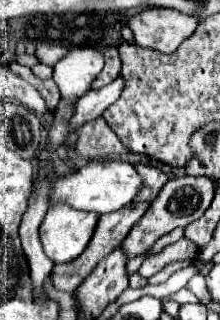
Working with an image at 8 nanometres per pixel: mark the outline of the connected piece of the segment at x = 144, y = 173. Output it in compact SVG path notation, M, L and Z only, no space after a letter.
M137 162L137 164L133 164L135 166L135 170L139 170L139 176L141 176L141 180L143 180L143 188L139 190L139 198L141 200L153 200L157 194L159 194L159 190L161 190L161 186L169 180L167 176L165 176L165 172L161 172L157 166L151 166L151 164L141 164L141 162Z

